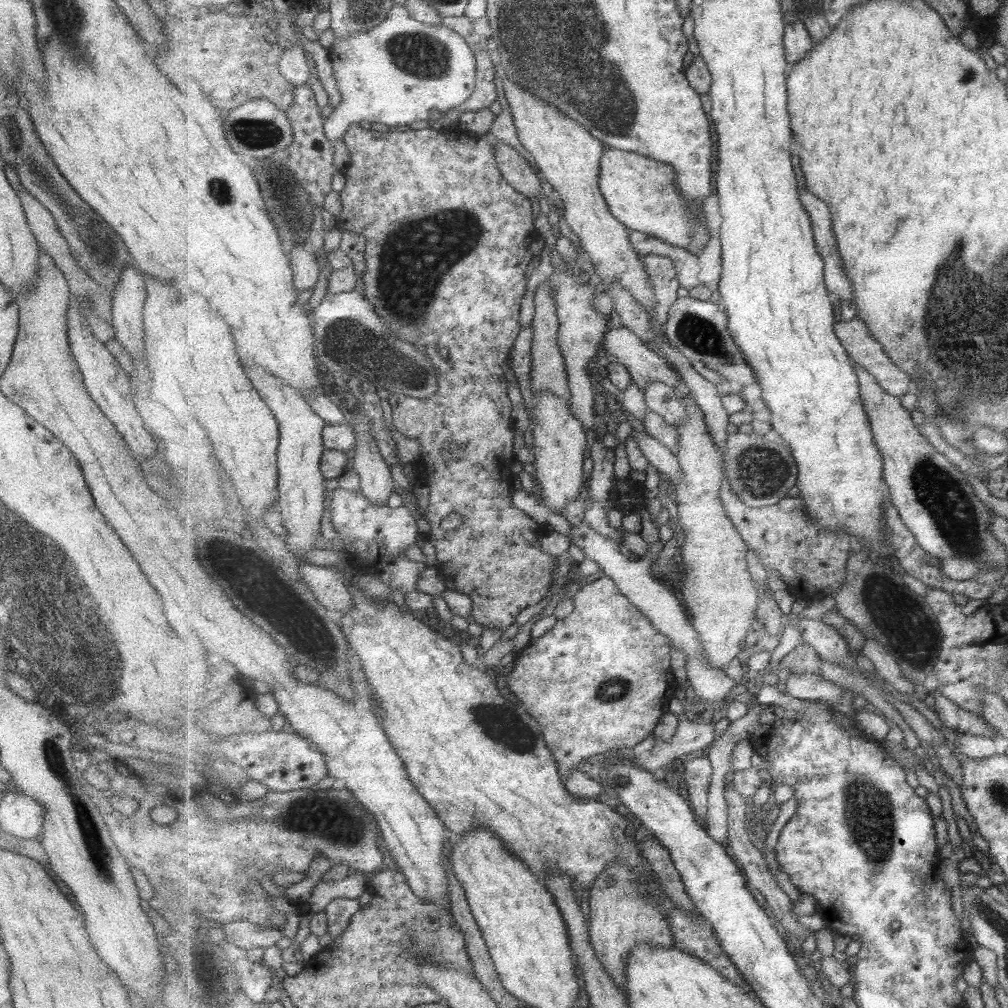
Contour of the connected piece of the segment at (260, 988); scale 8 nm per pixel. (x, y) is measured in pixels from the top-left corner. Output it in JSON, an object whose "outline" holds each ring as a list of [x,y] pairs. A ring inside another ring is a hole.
{"outline":[[[220,941],[222,949],[228,953],[228,958],[234,963],[234,971],[242,983],[242,990],[254,1003],[265,1002],[267,990],[275,986],[279,981],[274,975],[273,969],[264,965],[261,961],[247,960],[247,952],[227,941]]]}

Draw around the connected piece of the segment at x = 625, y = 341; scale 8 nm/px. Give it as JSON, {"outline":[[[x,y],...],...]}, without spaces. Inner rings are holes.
{"outline":[[[614,323],[605,336],[605,342],[602,342],[602,353],[627,368],[631,374],[632,380],[636,386],[645,394],[648,386],[652,382],[663,382],[675,388],[683,388],[685,382],[684,377],[680,374],[669,360],[663,359],[655,350],[651,349],[637,334],[623,327],[618,323]]]}

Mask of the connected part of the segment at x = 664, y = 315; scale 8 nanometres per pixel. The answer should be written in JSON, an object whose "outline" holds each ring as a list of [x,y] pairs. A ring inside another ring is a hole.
{"outline":[[[648,254],[643,256],[644,263],[650,281],[654,283],[654,292],[657,296],[657,308],[655,308],[655,317],[657,322],[667,324],[671,306],[677,302],[677,290],[681,288],[678,272],[672,258]]]}

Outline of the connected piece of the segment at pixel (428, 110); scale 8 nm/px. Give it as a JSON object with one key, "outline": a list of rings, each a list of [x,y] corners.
{"outline":[[[396,4],[393,10],[391,10],[388,19],[382,25],[379,25],[377,28],[367,33],[352,34],[349,38],[335,37],[329,52],[335,67],[335,76],[337,77],[341,92],[343,93],[343,101],[341,101],[335,111],[333,111],[324,121],[324,129],[326,130],[327,138],[332,143],[339,142],[339,140],[344,138],[345,133],[351,125],[363,122],[363,120],[368,123],[375,122],[375,124],[378,122],[386,126],[405,126],[406,124],[415,122],[415,120],[428,120],[440,124],[444,119],[453,117],[455,115],[455,109],[461,107],[466,101],[469,101],[471,95],[476,91],[478,62],[474,50],[471,50],[470,43],[468,43],[458,31],[451,30],[443,23],[439,26],[433,26],[432,24],[425,24],[413,18],[405,5]]]}

